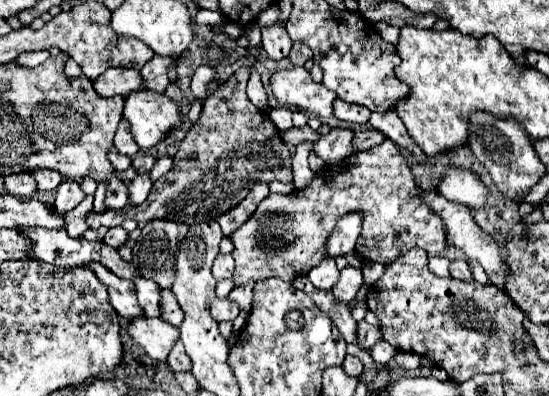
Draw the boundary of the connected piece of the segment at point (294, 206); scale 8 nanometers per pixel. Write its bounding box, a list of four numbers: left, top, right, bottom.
[231,140,449,286]

